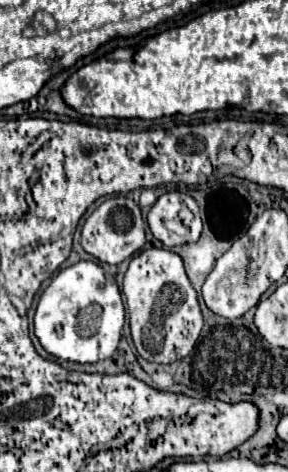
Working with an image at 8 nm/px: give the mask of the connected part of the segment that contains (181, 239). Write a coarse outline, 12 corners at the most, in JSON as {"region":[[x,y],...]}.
{"region":[[165,193],[147,215],[165,247],[197,243],[195,199]]}

